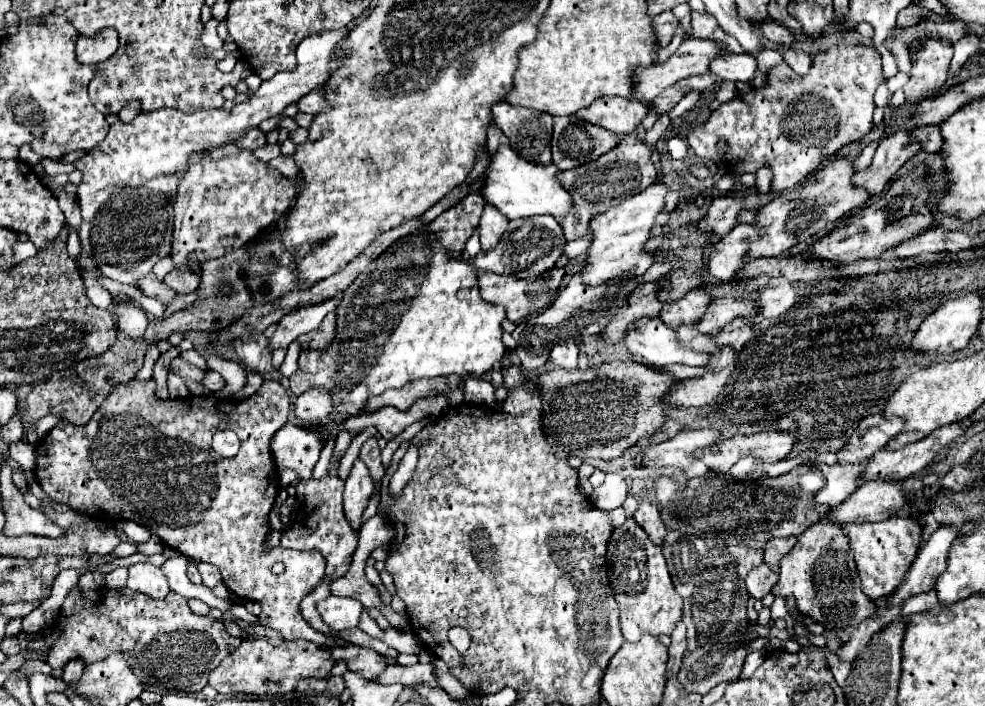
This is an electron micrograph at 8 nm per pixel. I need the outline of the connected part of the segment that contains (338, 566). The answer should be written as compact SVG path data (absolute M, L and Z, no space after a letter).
M336 467L322 479L304 479L296 487L298 499L298 513L296 519L290 523L288 529L282 531L282 547L296 549L296 551L320 551L326 561L326 575L324 581L336 581L344 577L350 569L350 561L358 543L358 535L352 531L344 517L342 509L342 491L344 481L336 477Z

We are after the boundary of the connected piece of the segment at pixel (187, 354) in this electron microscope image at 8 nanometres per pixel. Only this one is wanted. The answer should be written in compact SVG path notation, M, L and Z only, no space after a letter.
M190 349L190 351L184 351L184 353L180 353L182 355L182 359L186 359L186 361L190 361L190 363L194 363L196 367L200 367L202 371L206 371L208 369L208 365L206 365L206 359L198 353L198 351L194 351L194 349Z

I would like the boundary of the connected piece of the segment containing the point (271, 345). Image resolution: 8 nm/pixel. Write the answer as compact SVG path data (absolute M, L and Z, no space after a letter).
M340 295L330 301L324 301L318 305L308 305L308 307L294 311L294 313L288 313L286 317L282 317L278 321L276 333L268 341L268 349L270 351L274 351L278 347L286 349L298 335L318 329L318 325L322 323L322 317L326 317L326 313L330 313L330 311L336 311L338 303L340 303Z

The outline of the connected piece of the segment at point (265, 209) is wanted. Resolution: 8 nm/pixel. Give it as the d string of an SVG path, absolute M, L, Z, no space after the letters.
M240 151L224 159L194 155L190 169L180 179L174 205L172 259L176 267L186 267L188 261L204 263L246 245L258 235L262 225L274 221L276 213L284 215L288 211L298 185L298 179L288 179L270 169L252 151Z

